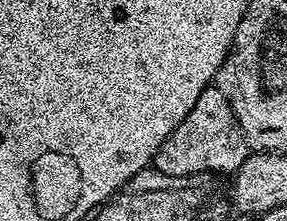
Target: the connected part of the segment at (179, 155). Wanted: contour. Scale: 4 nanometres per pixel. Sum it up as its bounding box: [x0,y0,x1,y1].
[152,84,248,176]

